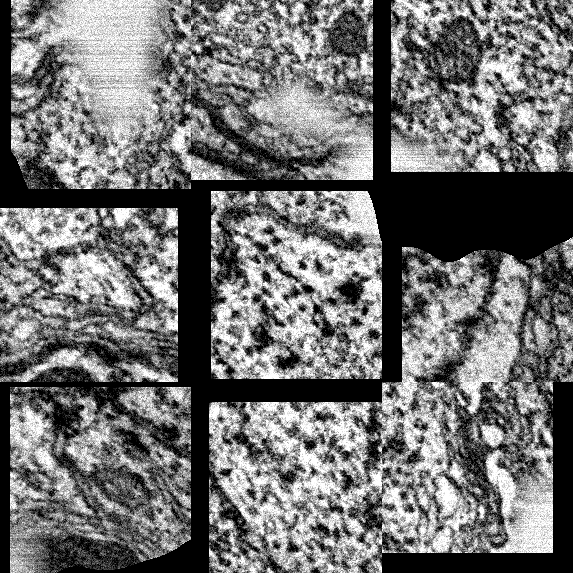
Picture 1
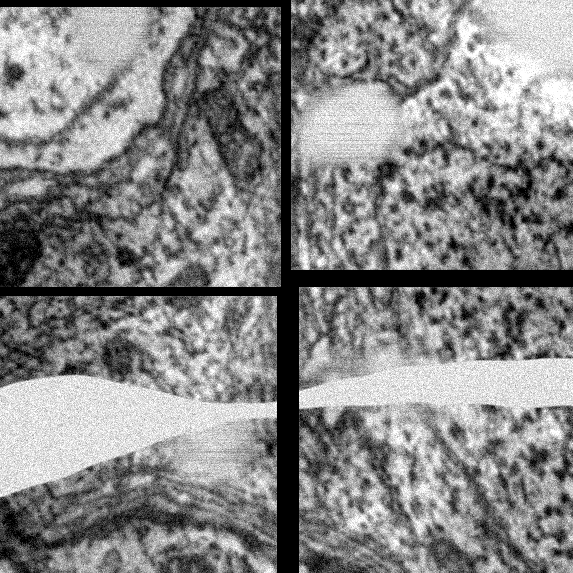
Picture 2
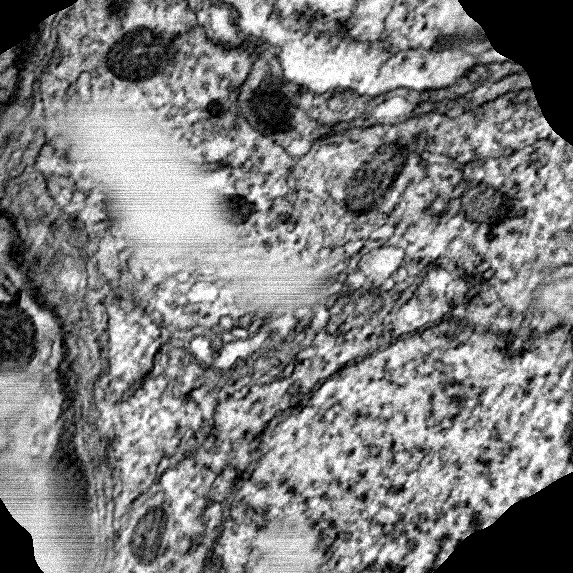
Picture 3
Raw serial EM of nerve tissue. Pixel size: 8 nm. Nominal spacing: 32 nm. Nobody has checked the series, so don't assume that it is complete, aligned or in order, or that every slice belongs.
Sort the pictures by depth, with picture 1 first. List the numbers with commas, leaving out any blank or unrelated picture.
1, 3, 2

